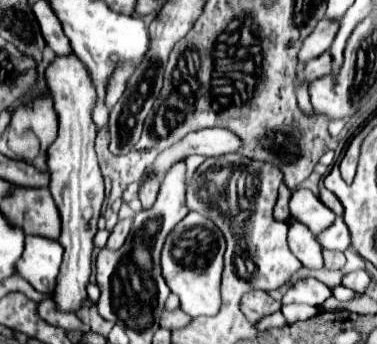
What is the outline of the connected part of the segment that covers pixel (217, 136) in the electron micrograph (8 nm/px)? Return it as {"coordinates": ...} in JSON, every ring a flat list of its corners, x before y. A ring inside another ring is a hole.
{"coordinates":[[212,127,212,129,200,129,196,133,188,133,184,139,180,139,180,143,176,143,176,147,168,147,166,153,162,153,156,159,156,177,162,179,168,167,172,167,172,163,178,163,190,153,202,157,218,157,232,153,238,147,240,147,240,139,228,129]]}

